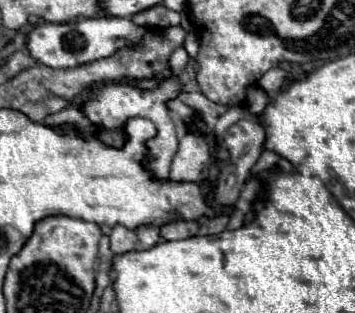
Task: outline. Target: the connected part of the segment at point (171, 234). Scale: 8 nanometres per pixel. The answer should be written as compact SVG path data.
M170 220L160 228L160 234L164 240L182 240L182 238L190 238L198 232L200 224L198 222L188 222L188 220Z

